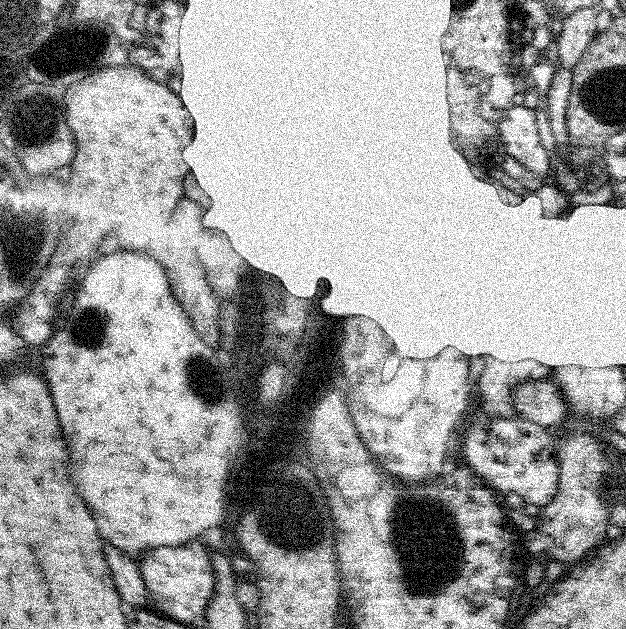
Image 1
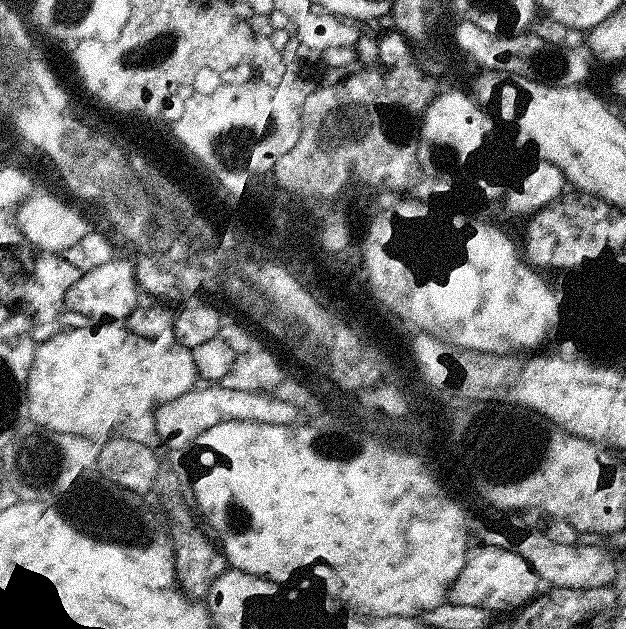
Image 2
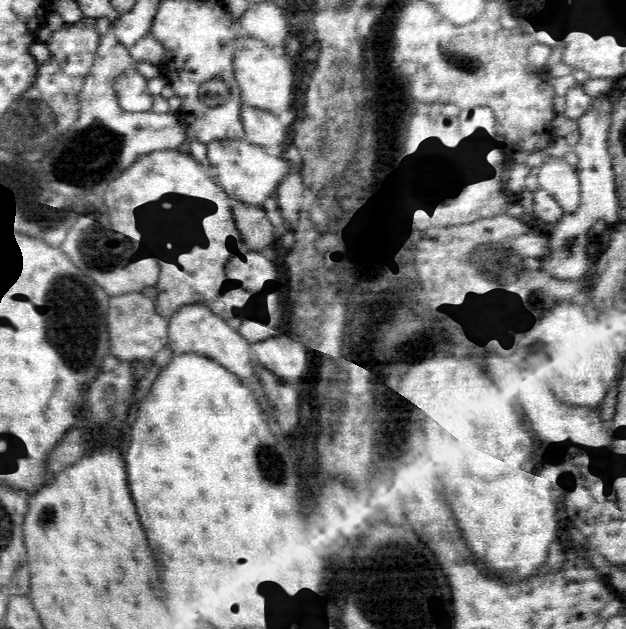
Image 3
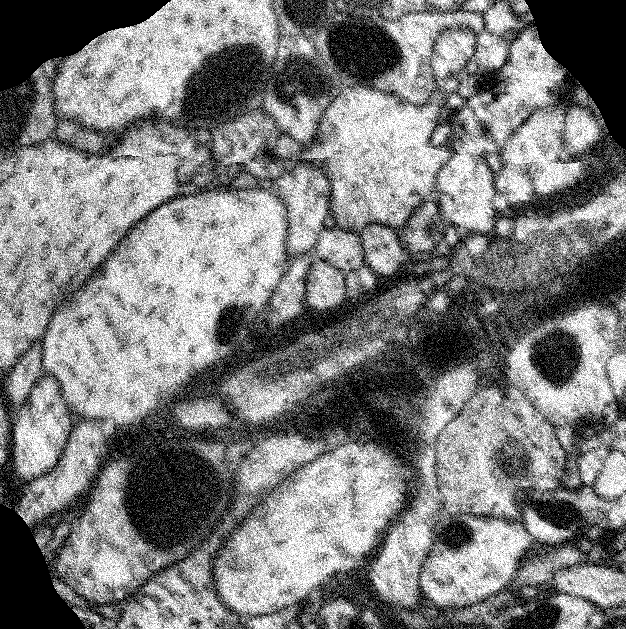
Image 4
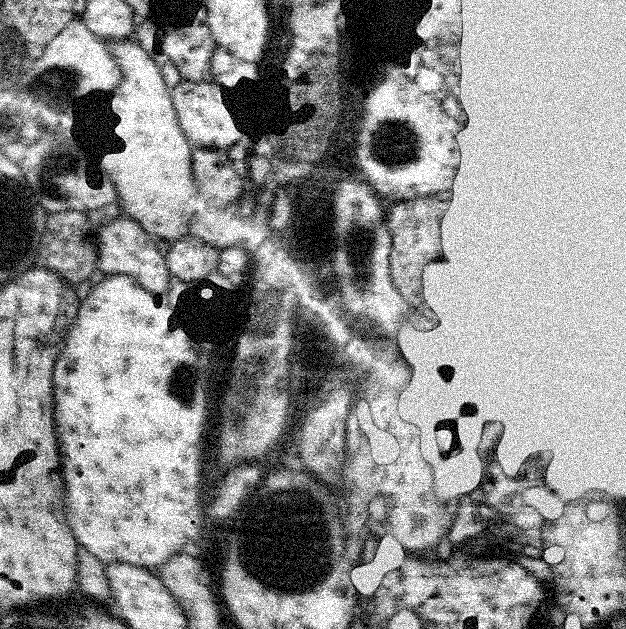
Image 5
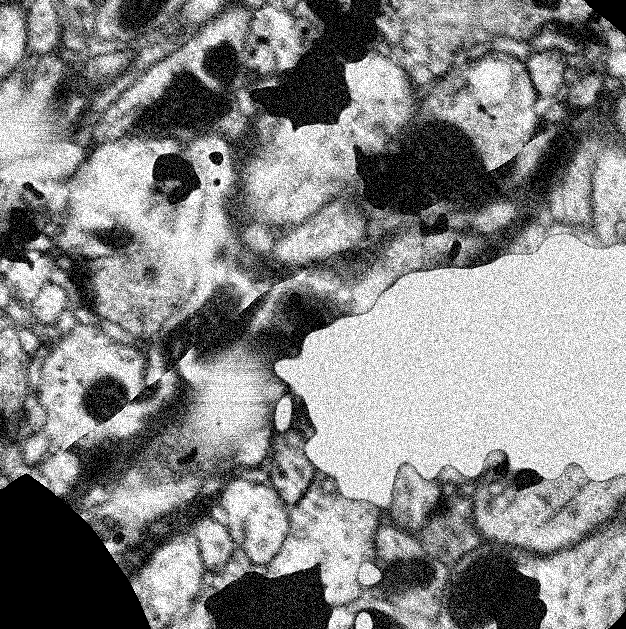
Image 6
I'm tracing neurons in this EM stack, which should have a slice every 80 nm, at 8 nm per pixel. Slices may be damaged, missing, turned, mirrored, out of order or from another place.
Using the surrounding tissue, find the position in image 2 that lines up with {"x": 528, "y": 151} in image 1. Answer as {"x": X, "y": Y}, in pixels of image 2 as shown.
{"x": 340, "y": 33}

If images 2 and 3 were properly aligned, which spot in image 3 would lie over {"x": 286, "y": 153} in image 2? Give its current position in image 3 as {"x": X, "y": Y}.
{"x": 443, "y": 232}

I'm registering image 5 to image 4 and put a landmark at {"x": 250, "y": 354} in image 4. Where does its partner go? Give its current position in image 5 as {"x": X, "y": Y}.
{"x": 224, "y": 398}

